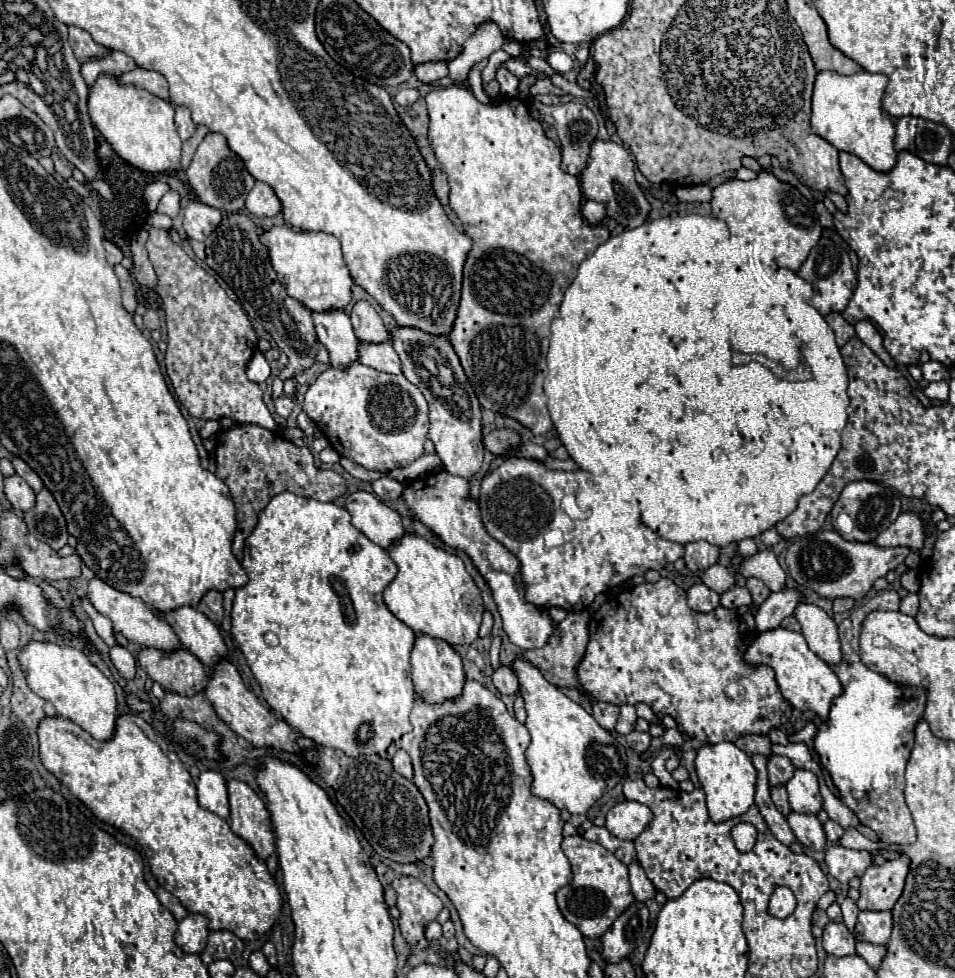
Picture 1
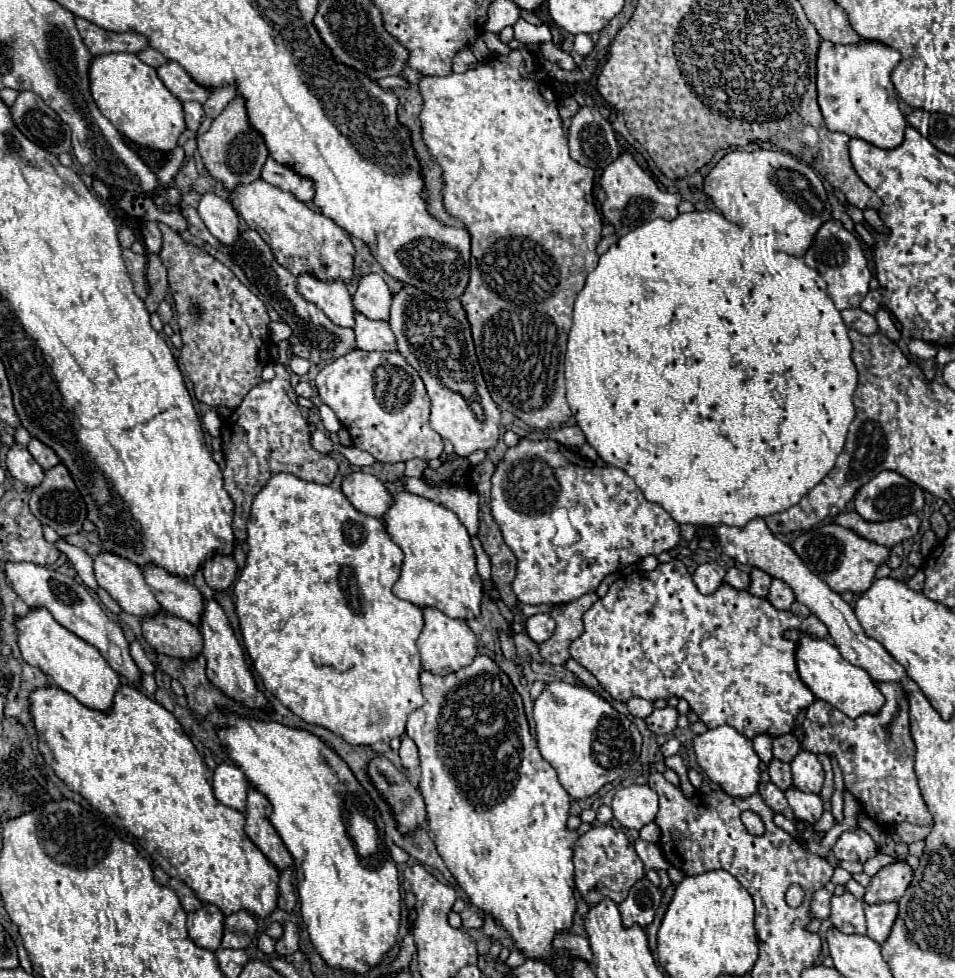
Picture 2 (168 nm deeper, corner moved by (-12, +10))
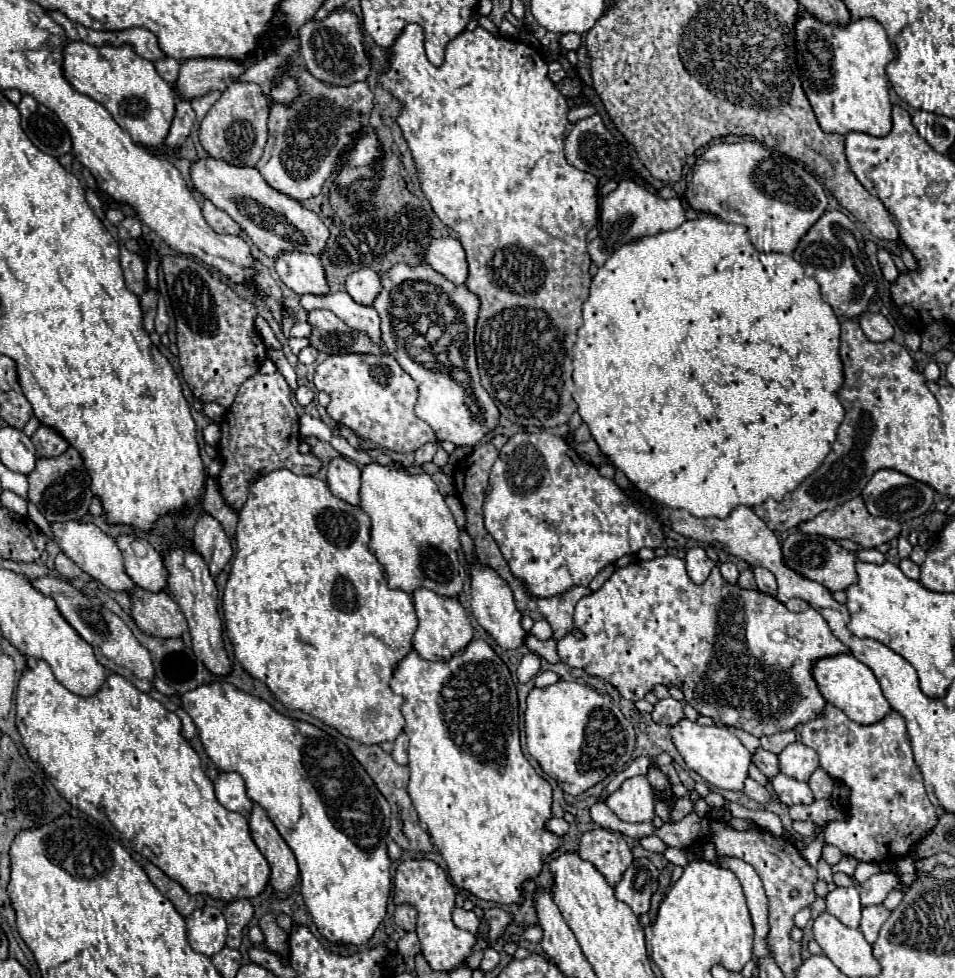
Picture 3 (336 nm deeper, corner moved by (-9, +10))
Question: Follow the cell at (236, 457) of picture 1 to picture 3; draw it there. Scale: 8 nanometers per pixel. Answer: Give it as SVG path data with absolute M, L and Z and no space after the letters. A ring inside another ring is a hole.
M256 373L240 385L232 407L220 421L222 439L218 445L218 453L224 459L224 469L218 477L218 485L224 499L234 509L242 509L248 495L248 481L258 473L290 469L296 475L316 475L322 465L320 459L316 459L312 453L302 455L298 451L298 413L292 405L290 393L292 389L282 373Z

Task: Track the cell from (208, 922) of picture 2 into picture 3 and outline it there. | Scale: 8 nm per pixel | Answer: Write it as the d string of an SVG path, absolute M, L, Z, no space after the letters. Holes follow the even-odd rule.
M204 905L196 909L188 919L190 947L208 957L216 955L226 945L226 919L218 907Z

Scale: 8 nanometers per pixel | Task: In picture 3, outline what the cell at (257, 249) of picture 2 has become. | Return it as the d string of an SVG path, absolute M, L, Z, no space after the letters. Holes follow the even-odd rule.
M314 309L308 317L312 325L310 343L326 355L344 355L344 353L372 353L384 355L384 347L372 343L366 333L360 333L348 327L328 309Z

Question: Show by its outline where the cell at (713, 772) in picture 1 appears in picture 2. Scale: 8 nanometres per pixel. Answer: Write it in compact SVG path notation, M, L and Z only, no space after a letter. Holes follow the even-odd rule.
M723 725L717 729L709 729L703 735L697 735L693 741L693 749L697 755L697 763L707 773L711 781L715 781L729 797L751 797L759 789L761 781L761 759L753 749L753 741L737 733L735 729Z

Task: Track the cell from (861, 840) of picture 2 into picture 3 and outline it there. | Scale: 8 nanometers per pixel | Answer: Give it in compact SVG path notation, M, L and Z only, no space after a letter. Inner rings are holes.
M828 703L824 717L804 725L802 743L820 755L820 767L834 781L850 787L848 819L830 821L824 827L826 843L836 845L844 855L874 863L898 859L910 853L936 825L936 807L926 795L900 713L892 711L874 725L860 725Z

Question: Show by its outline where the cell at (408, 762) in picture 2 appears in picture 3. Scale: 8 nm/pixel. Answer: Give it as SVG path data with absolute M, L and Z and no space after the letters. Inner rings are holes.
M400 733L398 739L394 741L392 757L394 757L394 761L400 763L400 765L406 765L406 763L408 763L408 737L406 737L406 733Z

